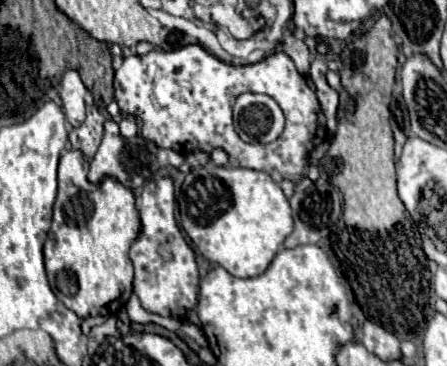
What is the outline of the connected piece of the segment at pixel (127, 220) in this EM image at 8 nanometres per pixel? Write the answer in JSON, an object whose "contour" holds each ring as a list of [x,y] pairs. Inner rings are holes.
{"contour":[[[115,179],[89,185],[87,201],[91,201],[91,209],[87,211],[91,217],[83,225],[59,221],[59,229],[55,229],[52,212],[51,231],[45,241],[45,269],[57,299],[79,317],[113,315],[127,303],[133,291],[129,247],[139,233],[139,213],[133,193]]]}

